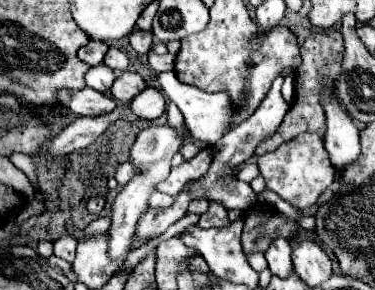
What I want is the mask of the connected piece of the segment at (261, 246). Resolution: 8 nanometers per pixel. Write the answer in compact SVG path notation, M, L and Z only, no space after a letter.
M255 203L251 209L247 209L243 221L245 225L241 235L241 247L245 255L251 255L255 251L265 253L277 237L291 241L297 235L297 225L265 203Z

